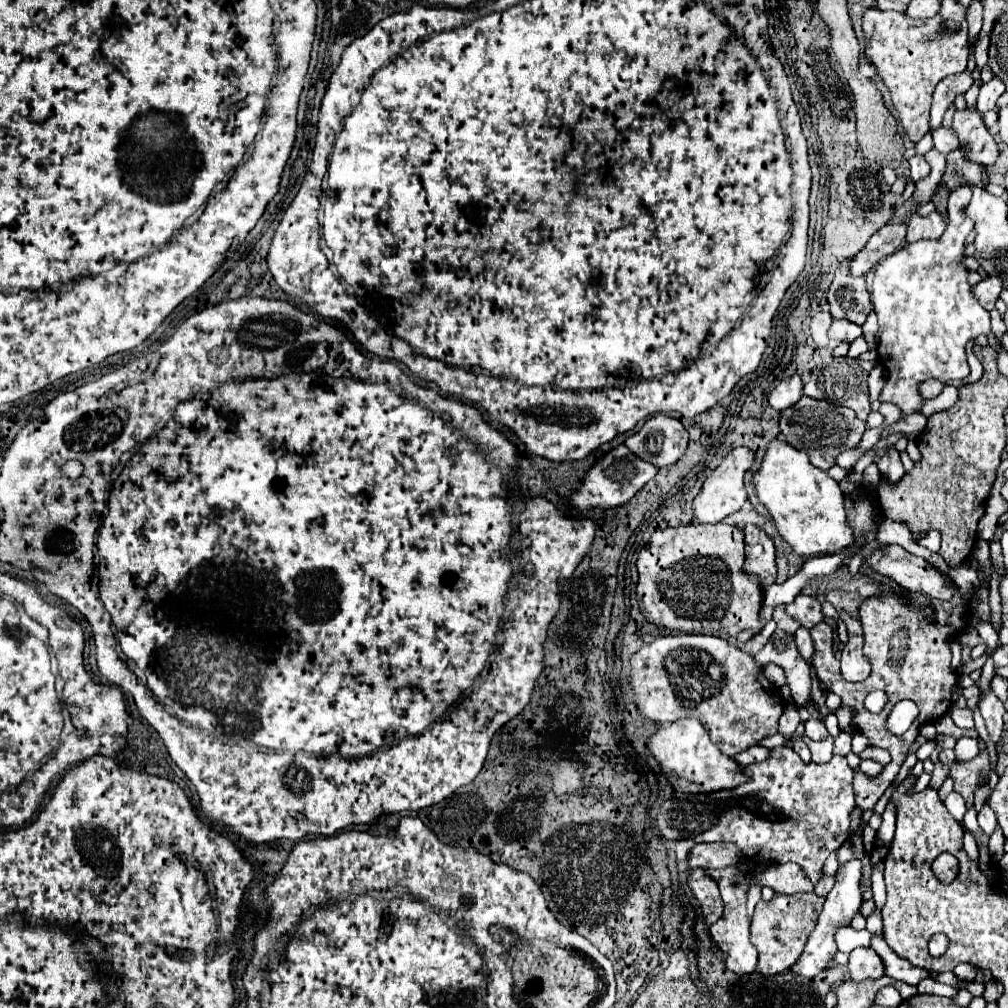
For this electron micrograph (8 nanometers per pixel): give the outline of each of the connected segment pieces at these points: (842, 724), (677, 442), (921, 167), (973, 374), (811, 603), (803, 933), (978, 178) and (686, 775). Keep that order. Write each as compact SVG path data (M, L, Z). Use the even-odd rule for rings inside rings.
M840 705L839 708L835 711L835 715L838 719L839 727L842 731L853 731L853 709L849 707L843 707Z
M665 413L649 417L641 429L625 439L629 451L655 467L667 467L681 459L689 443L689 433L679 419Z
M919 155L909 159L909 167L911 167L913 181L921 181L921 179L925 179L929 175L929 163L923 157L919 157Z
M974 339L968 341L966 345L966 353L967 353L967 362L970 367L970 374L967 378L963 379L961 382L958 382L958 380L955 381L949 381L948 384L951 384L955 386L956 388L961 387L961 385L965 385L967 383L974 383L981 379L984 373L983 366L981 365L980 361L975 357L973 353L974 346Z
M797 595L795 601L785 605L785 611L795 621L799 621L801 627L807 627L807 629L815 627L815 623L821 623L821 619L823 619L821 603L809 595Z
M815 893L775 895L771 901L759 901L751 921L751 943L759 951L759 971L765 975L777 975L787 971L801 955L807 937L815 929L815 919L823 907L823 897ZM781 925L781 927L779 927Z
M951 151L947 155L947 171L941 183L947 185L947 189L953 189L955 185L959 187L959 183L973 183L973 185L987 187L989 177L985 167L969 163L961 151Z
M677 719L669 725L661 725L649 737L647 749L659 761L663 775L675 791L713 793L719 789L733 789L747 781L747 777L741 773L741 767L711 743L707 731L697 719Z

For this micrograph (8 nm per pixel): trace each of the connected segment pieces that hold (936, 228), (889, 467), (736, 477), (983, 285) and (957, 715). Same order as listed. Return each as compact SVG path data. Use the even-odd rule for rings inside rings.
M931 213L927 217L919 217L913 215L907 223L907 243L915 243L921 239L937 239L939 235L943 235L945 231L945 223L941 219L939 213Z
M889 447L885 449L885 455L877 461L877 467L881 471L883 477L887 477L889 481L899 481L903 475L905 475L905 469L903 469L903 463L899 459L899 451L895 447Z
M735 447L723 461L721 465L703 481L701 491L693 499L693 521L695 523L719 523L725 517L733 515L743 507L747 501L747 491L743 487L743 477L753 465L753 451L747 447Z
M991 275L983 281L979 281L977 285L973 285L973 295L979 299L979 303L987 311L991 311L995 307L995 301L997 301L999 293L1001 293L1001 279L995 277L995 275Z
M952 707L948 714L953 719L954 723L964 729L971 729L974 727L973 711L966 708L961 709L957 707Z

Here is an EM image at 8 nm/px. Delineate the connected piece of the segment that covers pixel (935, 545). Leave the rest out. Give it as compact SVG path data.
M930 530L926 533L926 536L916 541L919 545L929 549L931 552L937 553L939 551L939 543L941 539L939 532L936 530Z

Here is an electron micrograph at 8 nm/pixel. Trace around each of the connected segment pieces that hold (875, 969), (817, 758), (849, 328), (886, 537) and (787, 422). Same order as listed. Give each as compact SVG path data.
M857 947L849 953L849 971L853 981L861 979L879 979L885 975L881 957L871 947Z
M831 735L823 741L809 741L807 736L799 737L799 739L807 743L807 747L811 749L811 759L815 763L827 763L833 757L833 737Z
M835 319L831 329L829 329L829 339L837 339L837 341L853 341L857 337L861 337L863 331L859 325L847 321L847 319Z
M883 517L883 521L879 523L879 541L881 543L897 543L901 547L907 547L907 551L917 545L913 541L913 533L907 531L907 527L903 523L895 523L887 517Z
M803 395L795 405L787 407L781 413L779 425L785 441L795 449L805 451L811 463L819 469L829 469L831 465L835 465L837 453L855 447L861 441L861 435L865 433L865 423L859 421L851 409L833 405L829 401L817 401L807 395Z

